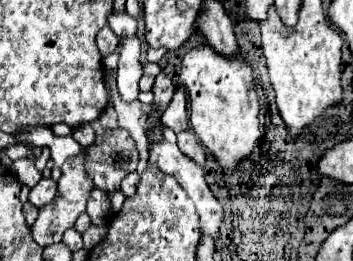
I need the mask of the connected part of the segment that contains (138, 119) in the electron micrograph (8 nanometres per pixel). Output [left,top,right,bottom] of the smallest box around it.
[105,72,147,172]

